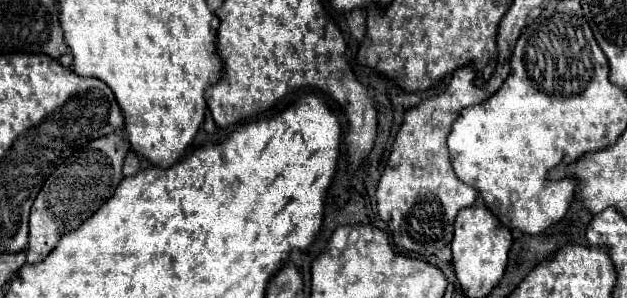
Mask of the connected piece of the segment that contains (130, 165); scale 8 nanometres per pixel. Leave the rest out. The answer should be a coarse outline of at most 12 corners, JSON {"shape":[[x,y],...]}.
{"shape":[[131,151],[125,157],[123,177],[139,171],[139,157]]}

